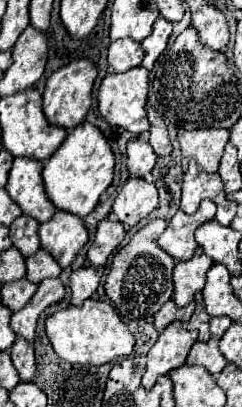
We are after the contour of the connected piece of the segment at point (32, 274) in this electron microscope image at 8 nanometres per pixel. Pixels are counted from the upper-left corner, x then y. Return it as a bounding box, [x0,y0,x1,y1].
[26,247,60,283]

